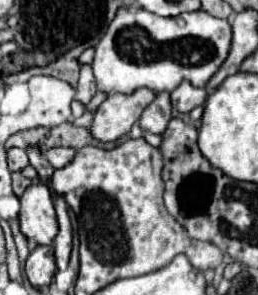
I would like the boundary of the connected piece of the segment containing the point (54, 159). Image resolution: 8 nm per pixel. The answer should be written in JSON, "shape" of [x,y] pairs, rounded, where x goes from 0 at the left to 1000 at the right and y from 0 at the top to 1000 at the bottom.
{"shape":[[[190,502],[190,508],[174,508],[174,529],[182,529],[182,542],[190,542],[190,556],[205,569],[244,569],[244,563],[260,563],[283,542],[291,508],[267,508],[267,502]]]}

